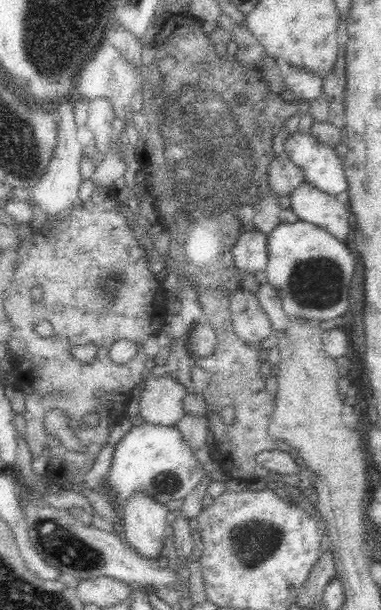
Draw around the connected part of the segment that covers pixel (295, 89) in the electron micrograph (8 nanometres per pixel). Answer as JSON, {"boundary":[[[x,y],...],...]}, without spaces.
{"boundary":[[[287,67],[284,81],[296,101],[311,101],[320,98],[324,78],[305,67]]]}

